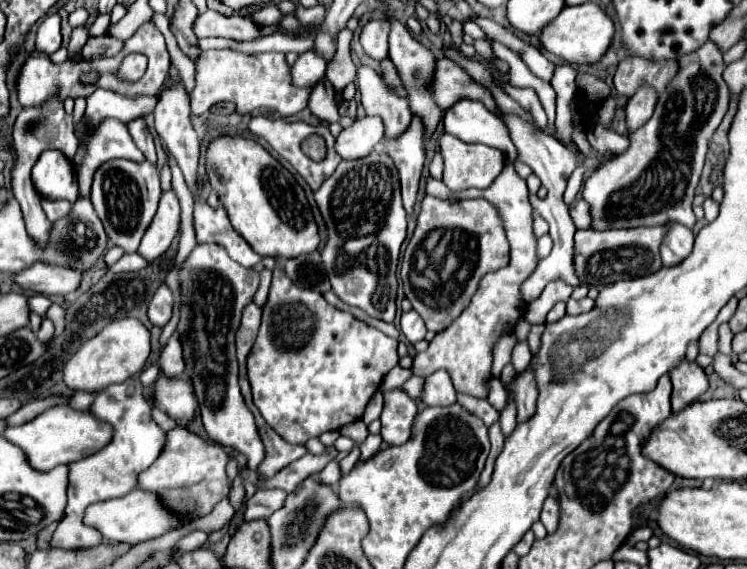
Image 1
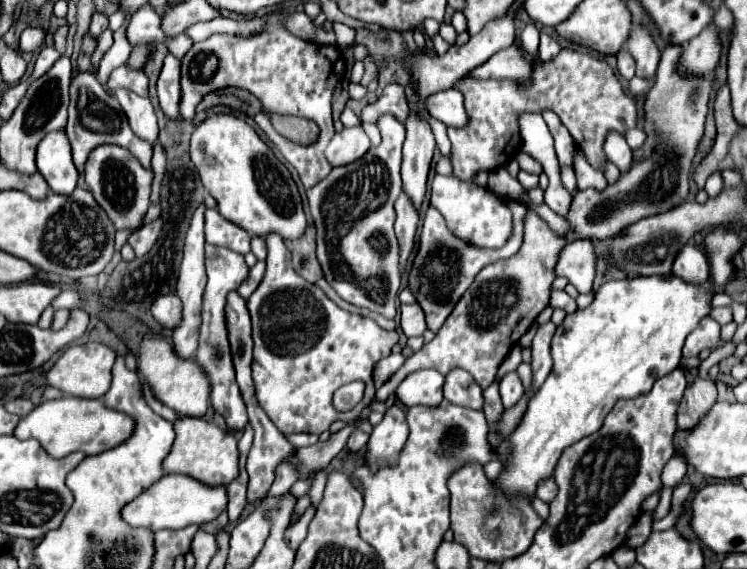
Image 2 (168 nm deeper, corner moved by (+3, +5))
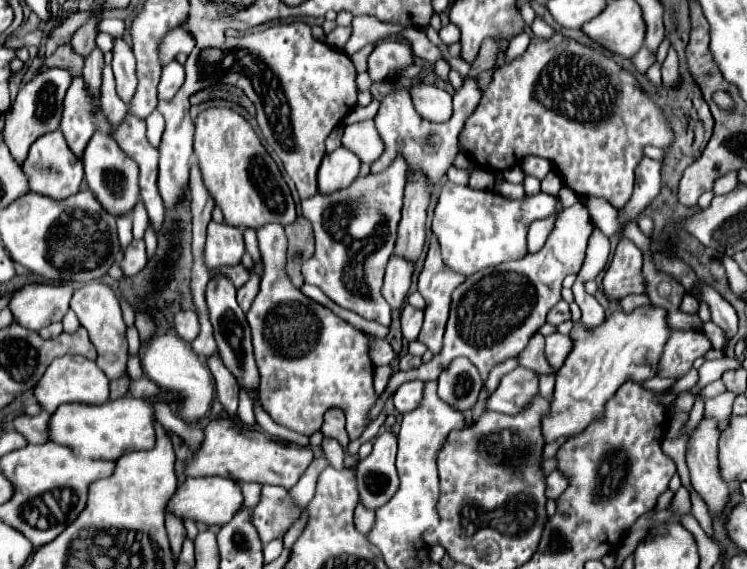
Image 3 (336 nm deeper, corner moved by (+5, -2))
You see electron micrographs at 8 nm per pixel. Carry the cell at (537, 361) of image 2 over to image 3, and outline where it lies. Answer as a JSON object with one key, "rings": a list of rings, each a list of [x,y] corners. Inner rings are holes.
{"rings":[[[558,332],[546,336],[546,348],[544,348],[544,354],[546,354],[546,360],[548,364],[558,370],[562,364],[564,364],[564,358],[568,356],[572,348],[572,340],[568,336],[562,336]]]}

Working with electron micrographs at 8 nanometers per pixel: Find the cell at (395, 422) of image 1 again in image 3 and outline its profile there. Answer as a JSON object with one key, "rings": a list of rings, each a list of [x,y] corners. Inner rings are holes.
{"rings":[[[386,430],[374,440],[372,452],[366,458],[362,458],[356,466],[356,482],[358,482],[358,492],[364,506],[376,510],[378,506],[386,504],[398,490],[398,472],[396,472],[394,460],[396,460],[396,434]]]}

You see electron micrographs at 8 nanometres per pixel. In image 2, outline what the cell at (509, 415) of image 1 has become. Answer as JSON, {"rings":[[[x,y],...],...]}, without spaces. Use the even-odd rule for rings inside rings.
{"rings":[[[510,371],[502,377],[500,395],[502,395],[502,403],[506,409],[514,407],[518,403],[518,399],[524,395],[524,387],[522,387],[522,381],[520,381],[516,371]]]}

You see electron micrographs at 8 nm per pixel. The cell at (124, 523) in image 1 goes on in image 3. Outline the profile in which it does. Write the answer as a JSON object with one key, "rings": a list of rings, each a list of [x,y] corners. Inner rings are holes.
{"rings":[[[210,476],[210,478],[186,478],[182,484],[178,484],[176,492],[168,500],[166,510],[170,514],[176,514],[176,518],[180,520],[188,518],[194,522],[202,522],[206,526],[212,526],[212,524],[224,526],[232,520],[232,516],[240,510],[240,506],[242,506],[240,484],[228,478]]]}

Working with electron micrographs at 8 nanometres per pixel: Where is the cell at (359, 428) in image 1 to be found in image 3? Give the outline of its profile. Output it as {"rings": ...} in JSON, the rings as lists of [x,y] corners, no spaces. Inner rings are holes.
{"rings":[[[332,407],[324,414],[324,424],[322,424],[322,434],[336,438],[342,446],[348,444],[348,434],[346,431],[346,419],[344,411],[338,407]]]}

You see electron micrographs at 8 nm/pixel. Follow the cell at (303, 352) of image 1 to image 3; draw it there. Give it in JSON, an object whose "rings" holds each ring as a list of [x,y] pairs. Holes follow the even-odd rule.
{"rings":[[[268,224],[256,230],[258,232],[258,244],[262,252],[262,282],[260,292],[256,300],[252,302],[248,310],[248,324],[252,328],[252,344],[254,344],[254,356],[260,372],[260,404],[270,414],[270,418],[286,426],[290,430],[296,430],[298,434],[312,436],[320,430],[324,412],[332,406],[344,408],[346,412],[346,430],[350,440],[356,440],[368,420],[366,414],[370,406],[376,400],[376,392],[372,388],[372,360],[370,360],[370,334],[364,334],[362,330],[354,330],[348,322],[344,322],[340,316],[332,314],[332,310],[320,306],[312,298],[304,296],[296,286],[292,286],[292,280],[286,272],[286,234],[284,228],[278,224]]]}

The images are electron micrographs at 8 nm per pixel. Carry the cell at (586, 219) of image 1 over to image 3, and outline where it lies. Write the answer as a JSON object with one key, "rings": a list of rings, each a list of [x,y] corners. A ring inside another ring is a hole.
{"rings":[[[446,182],[434,208],[432,230],[440,240],[444,262],[448,262],[454,272],[472,276],[488,266],[498,266],[502,262],[526,256],[528,250],[522,246],[526,246],[526,230],[530,222],[556,214],[556,204],[558,196],[552,194],[508,200],[496,192],[480,192],[472,190],[470,186]]]}

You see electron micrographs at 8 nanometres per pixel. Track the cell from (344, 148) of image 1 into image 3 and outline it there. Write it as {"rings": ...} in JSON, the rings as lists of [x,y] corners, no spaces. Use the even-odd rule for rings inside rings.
{"rings":[[[340,146],[338,150],[324,156],[318,170],[318,190],[330,194],[334,190],[350,186],[360,172],[360,158],[352,150]]]}

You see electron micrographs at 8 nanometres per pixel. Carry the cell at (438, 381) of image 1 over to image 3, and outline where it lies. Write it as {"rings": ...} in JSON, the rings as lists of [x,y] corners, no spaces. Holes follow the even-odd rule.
{"rings":[[[412,380],[412,382],[404,382],[396,392],[394,392],[394,406],[400,414],[412,412],[420,400],[424,396],[424,382],[420,380]]]}

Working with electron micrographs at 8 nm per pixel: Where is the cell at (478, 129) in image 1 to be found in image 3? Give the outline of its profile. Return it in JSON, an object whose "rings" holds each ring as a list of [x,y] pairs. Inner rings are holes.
{"rings":[[[414,84],[410,88],[414,108],[422,118],[430,122],[448,122],[452,118],[452,96],[436,86],[430,84]]]}

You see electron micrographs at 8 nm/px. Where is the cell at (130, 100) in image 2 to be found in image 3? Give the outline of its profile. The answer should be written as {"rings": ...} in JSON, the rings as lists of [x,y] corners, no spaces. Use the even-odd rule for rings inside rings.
{"rings":[[[116,40],[114,42],[114,50],[112,50],[114,58],[112,58],[112,70],[114,70],[114,78],[116,78],[116,92],[120,94],[120,100],[130,106],[132,102],[132,94],[136,92],[136,60],[132,54],[132,48],[124,42],[124,40]]]}

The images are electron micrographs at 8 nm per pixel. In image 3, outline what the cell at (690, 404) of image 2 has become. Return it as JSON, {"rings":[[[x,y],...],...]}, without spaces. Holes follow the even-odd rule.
{"rings":[[[704,416],[698,426],[690,432],[686,444],[686,464],[690,470],[692,488],[708,504],[710,512],[720,512],[728,500],[730,488],[718,474],[718,420]]]}

